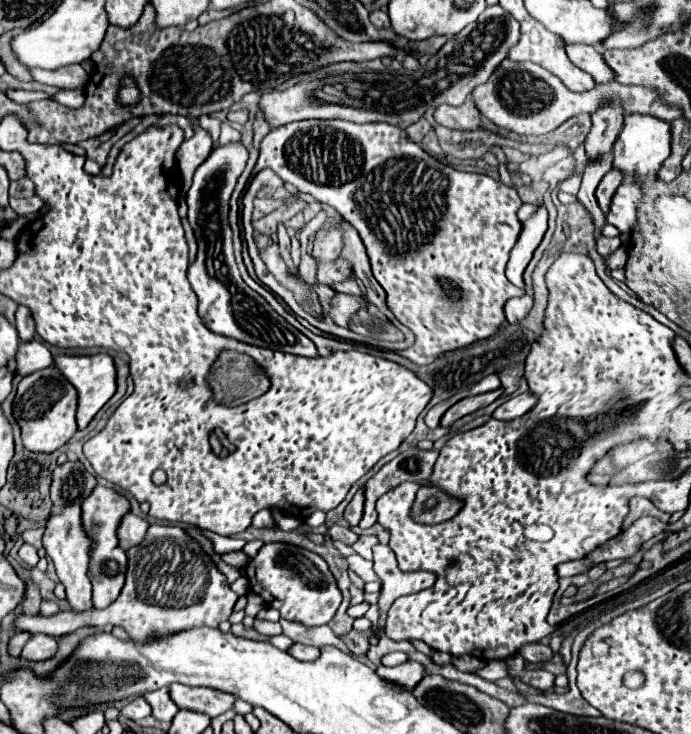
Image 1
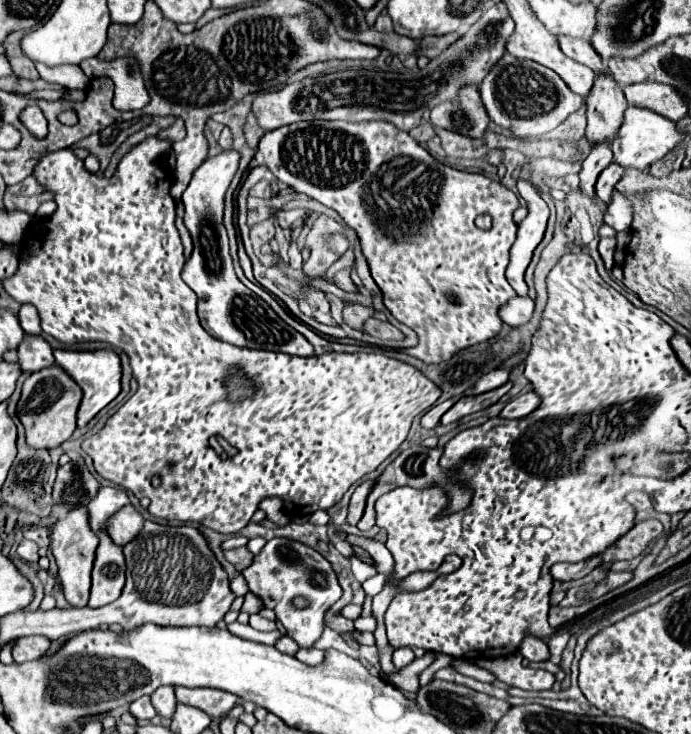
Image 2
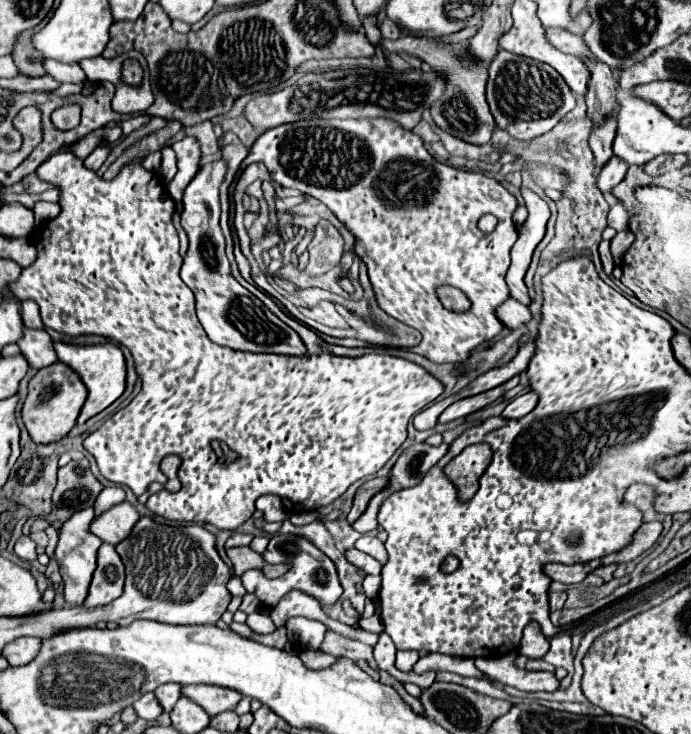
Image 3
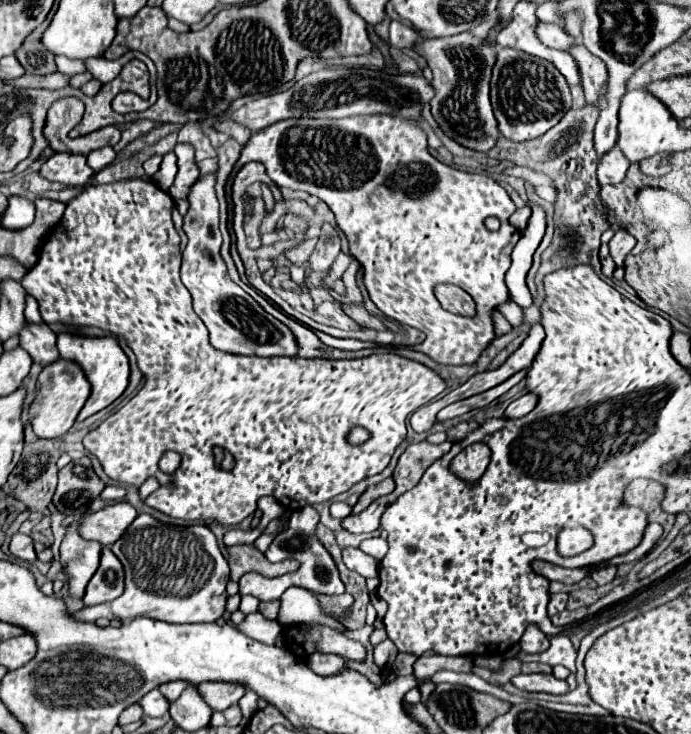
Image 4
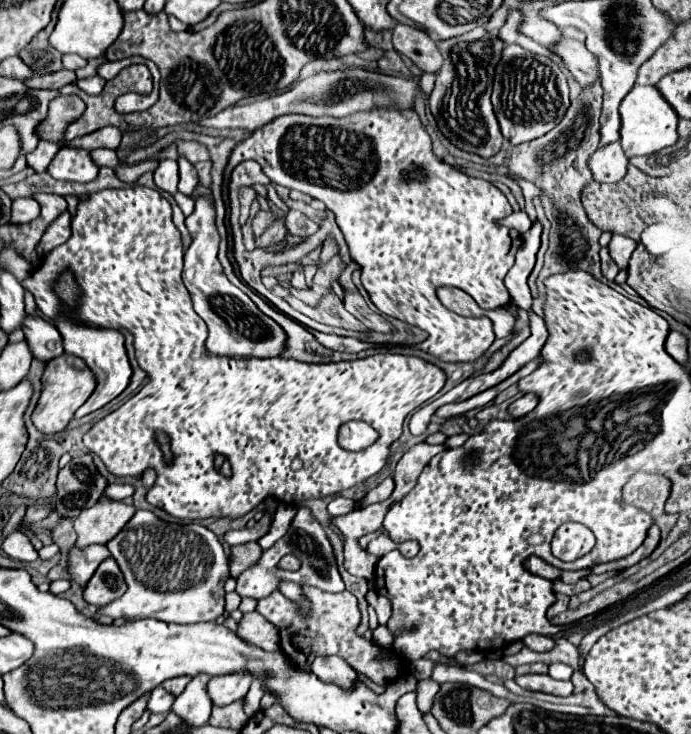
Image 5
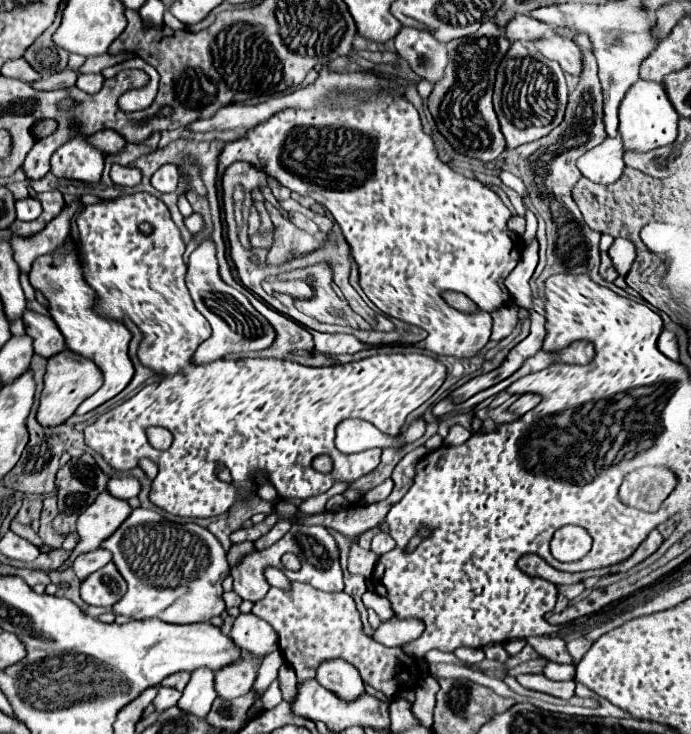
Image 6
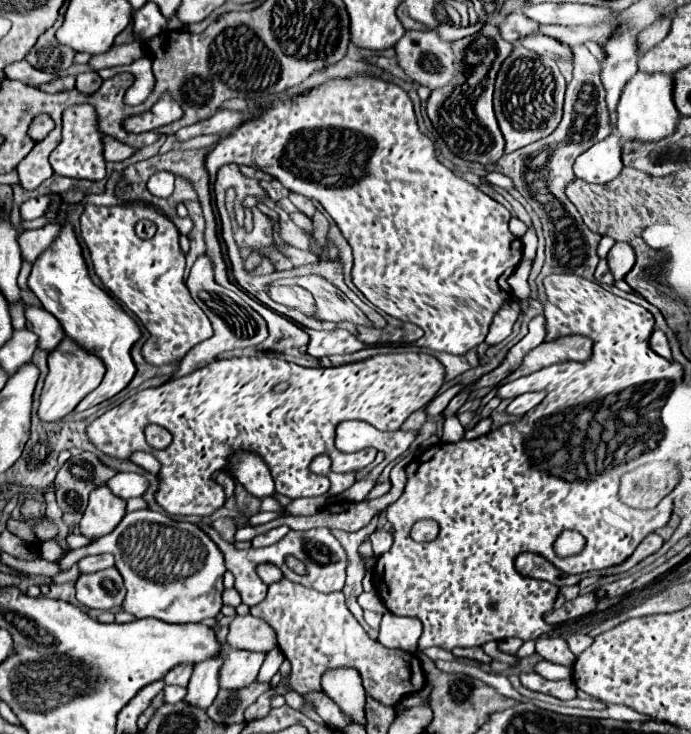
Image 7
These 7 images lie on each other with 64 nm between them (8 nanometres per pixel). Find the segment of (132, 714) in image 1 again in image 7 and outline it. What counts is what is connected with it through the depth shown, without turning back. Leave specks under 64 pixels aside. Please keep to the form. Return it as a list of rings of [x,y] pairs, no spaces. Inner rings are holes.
[[[164,686],[164,702],[166,704],[176,704],[186,696],[186,688],[180,686]]]

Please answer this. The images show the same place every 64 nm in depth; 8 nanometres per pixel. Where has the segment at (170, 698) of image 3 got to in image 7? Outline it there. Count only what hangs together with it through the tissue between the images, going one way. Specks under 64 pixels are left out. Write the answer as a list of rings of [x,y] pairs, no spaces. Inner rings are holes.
[[[180,664],[180,666],[172,668],[172,672],[168,672],[168,676],[164,676],[164,682],[186,688],[188,686],[188,680],[190,680],[190,674],[192,674],[192,666]]]

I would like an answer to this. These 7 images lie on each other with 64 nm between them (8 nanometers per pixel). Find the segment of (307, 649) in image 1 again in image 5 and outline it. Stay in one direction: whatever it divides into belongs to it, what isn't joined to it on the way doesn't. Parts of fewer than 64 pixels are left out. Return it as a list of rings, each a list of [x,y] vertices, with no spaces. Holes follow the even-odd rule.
[[[320,656],[316,662],[312,662],[312,672],[320,680],[334,682],[342,688],[350,688],[358,678],[354,668],[348,666],[340,656]]]

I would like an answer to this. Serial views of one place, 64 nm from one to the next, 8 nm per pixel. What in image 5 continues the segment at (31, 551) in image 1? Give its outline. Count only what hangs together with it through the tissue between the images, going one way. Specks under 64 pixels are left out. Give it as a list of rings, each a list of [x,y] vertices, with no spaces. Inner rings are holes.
[[[12,532],[4,544],[2,544],[2,550],[10,556],[10,558],[16,558],[16,560],[22,560],[22,562],[34,562],[38,558],[34,546],[30,544],[30,538],[22,532]]]

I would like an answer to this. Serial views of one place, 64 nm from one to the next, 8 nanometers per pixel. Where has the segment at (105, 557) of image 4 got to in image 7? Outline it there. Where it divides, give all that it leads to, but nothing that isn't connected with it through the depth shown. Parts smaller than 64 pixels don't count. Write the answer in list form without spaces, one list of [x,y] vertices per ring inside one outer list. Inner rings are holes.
[[[116,568],[92,572],[76,580],[76,598],[80,604],[88,608],[116,610],[120,608],[124,596],[126,596],[126,588]]]

